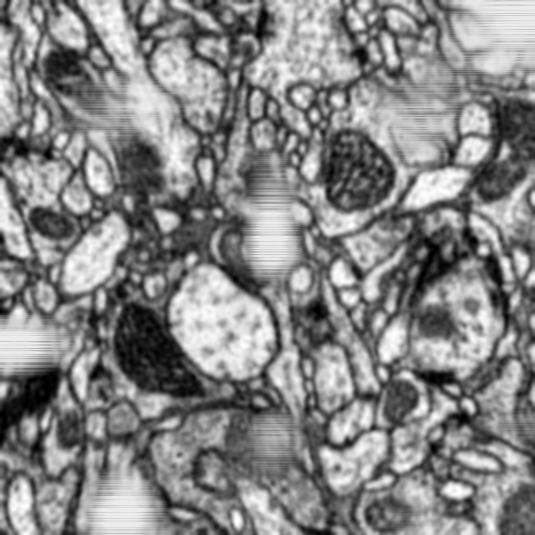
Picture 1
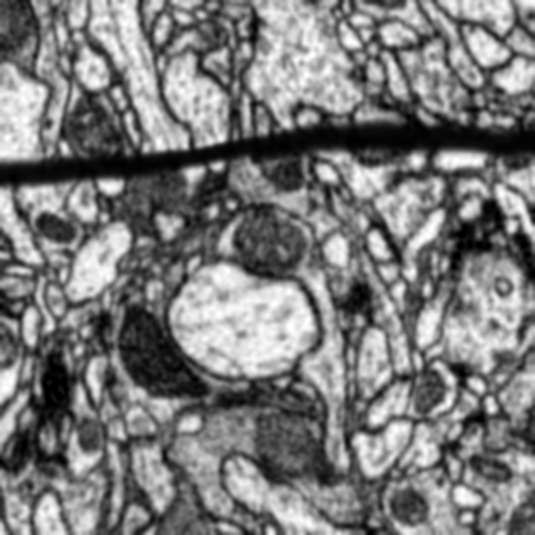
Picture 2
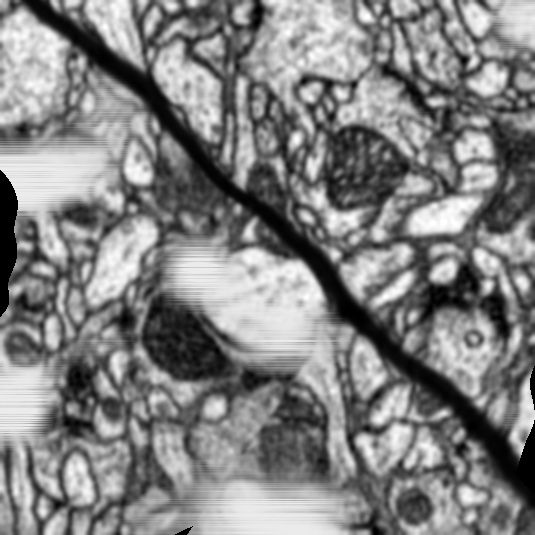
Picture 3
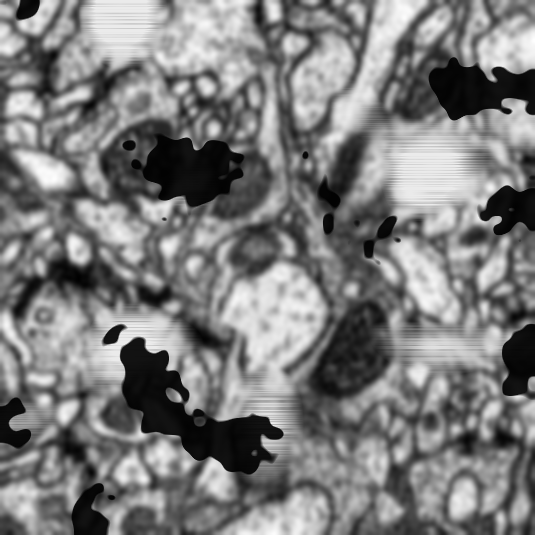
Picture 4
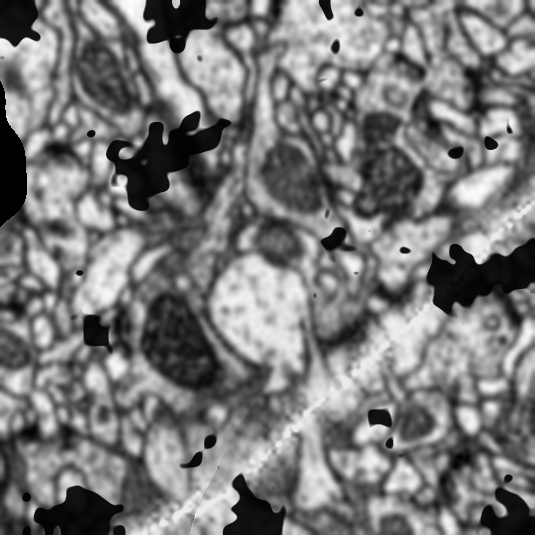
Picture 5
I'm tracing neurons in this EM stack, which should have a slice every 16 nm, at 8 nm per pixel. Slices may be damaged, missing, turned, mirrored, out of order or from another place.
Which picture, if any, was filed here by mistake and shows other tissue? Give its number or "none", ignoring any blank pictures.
none

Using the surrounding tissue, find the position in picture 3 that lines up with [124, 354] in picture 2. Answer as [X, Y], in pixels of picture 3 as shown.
[148, 344]

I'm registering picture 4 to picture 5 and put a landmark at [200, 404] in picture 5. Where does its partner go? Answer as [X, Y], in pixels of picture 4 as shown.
[334, 411]

